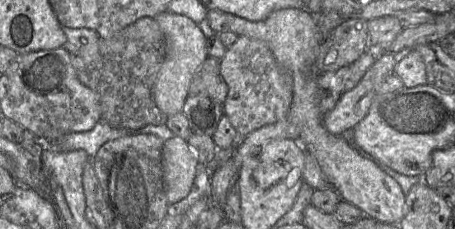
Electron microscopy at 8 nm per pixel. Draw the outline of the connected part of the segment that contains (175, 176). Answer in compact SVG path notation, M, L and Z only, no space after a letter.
M174 136L164 142L162 167L169 205L184 199L189 194L199 164L199 159L187 140Z

